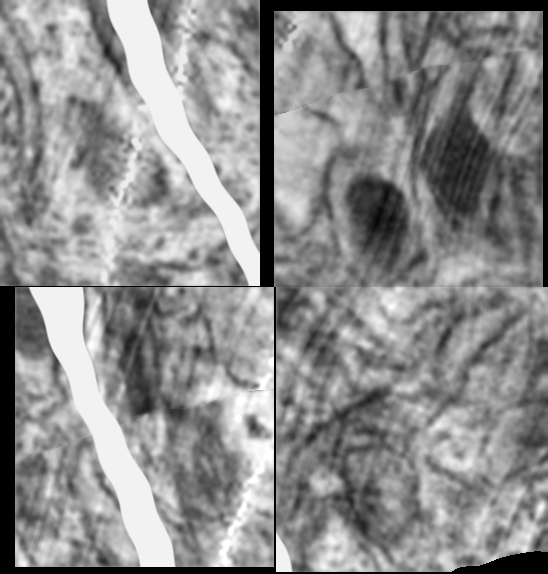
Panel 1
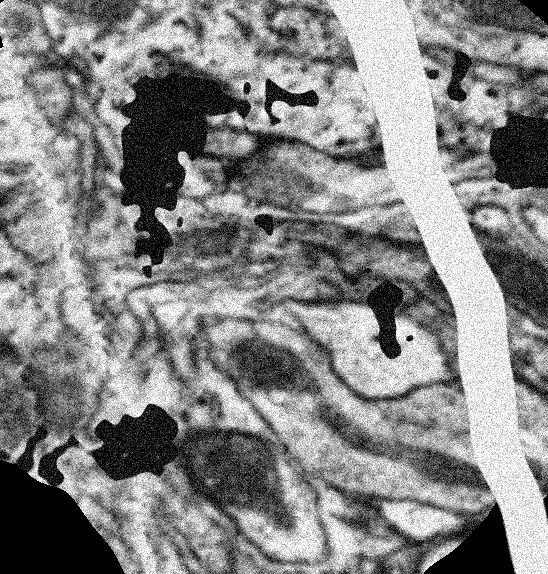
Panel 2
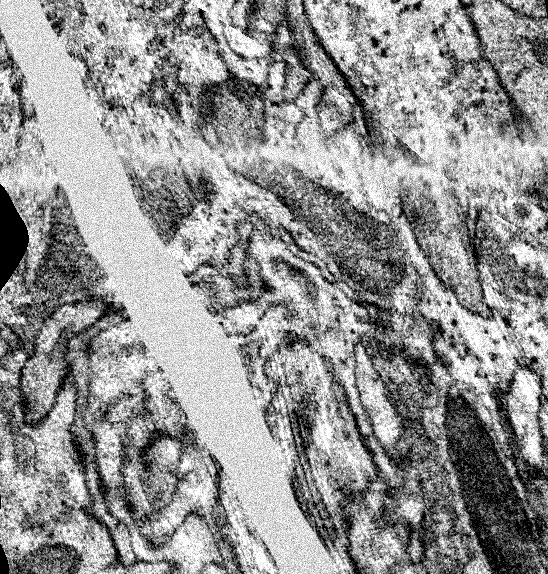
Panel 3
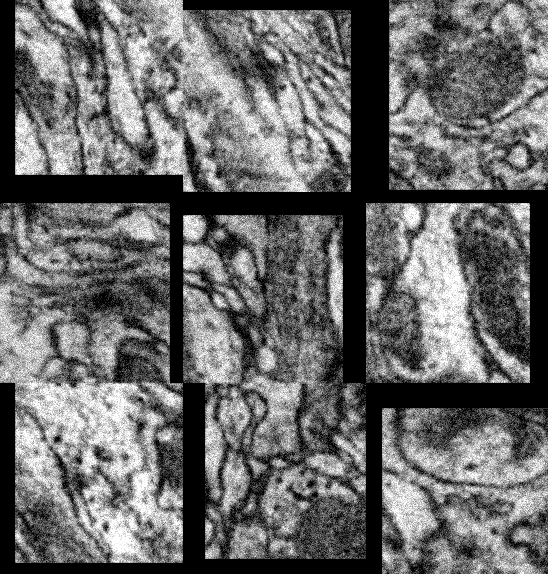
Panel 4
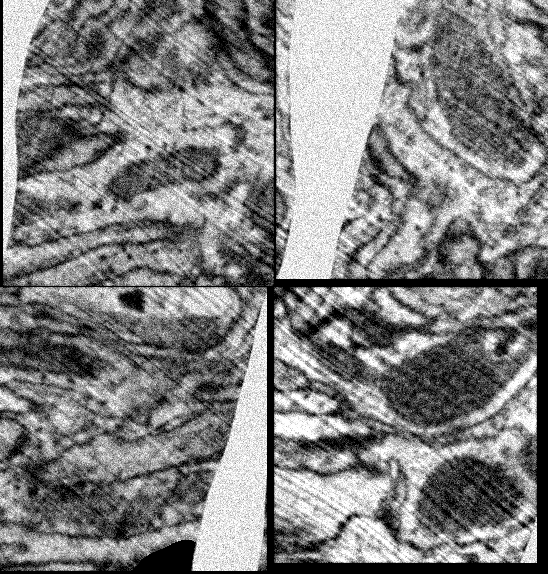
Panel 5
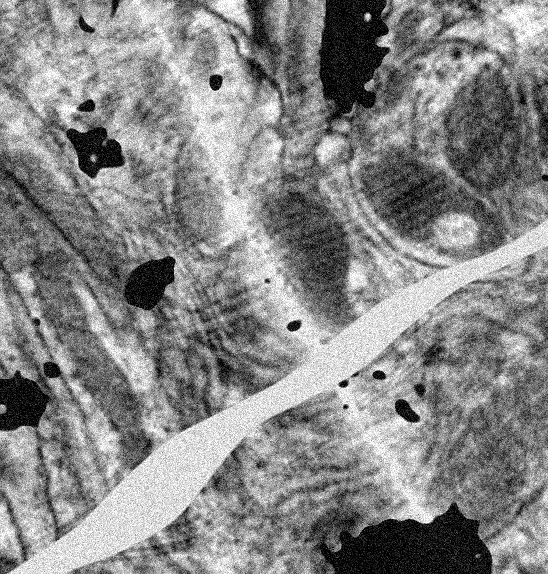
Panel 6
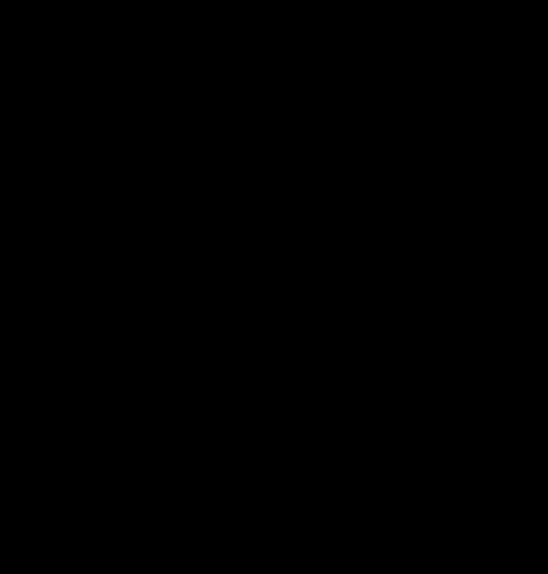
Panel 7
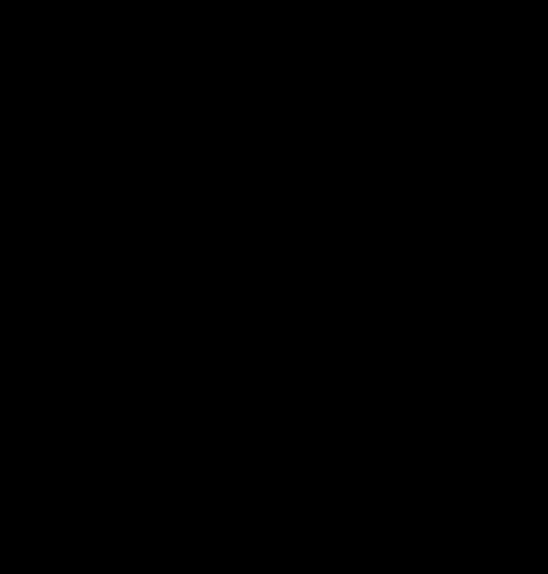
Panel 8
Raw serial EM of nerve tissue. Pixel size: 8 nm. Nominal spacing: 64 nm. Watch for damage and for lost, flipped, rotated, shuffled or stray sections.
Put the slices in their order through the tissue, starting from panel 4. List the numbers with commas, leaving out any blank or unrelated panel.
4, 6, 5, 1, 2, 3

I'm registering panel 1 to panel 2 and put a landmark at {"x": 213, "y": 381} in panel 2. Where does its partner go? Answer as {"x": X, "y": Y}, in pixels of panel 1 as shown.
{"x": 422, "y": 228}

